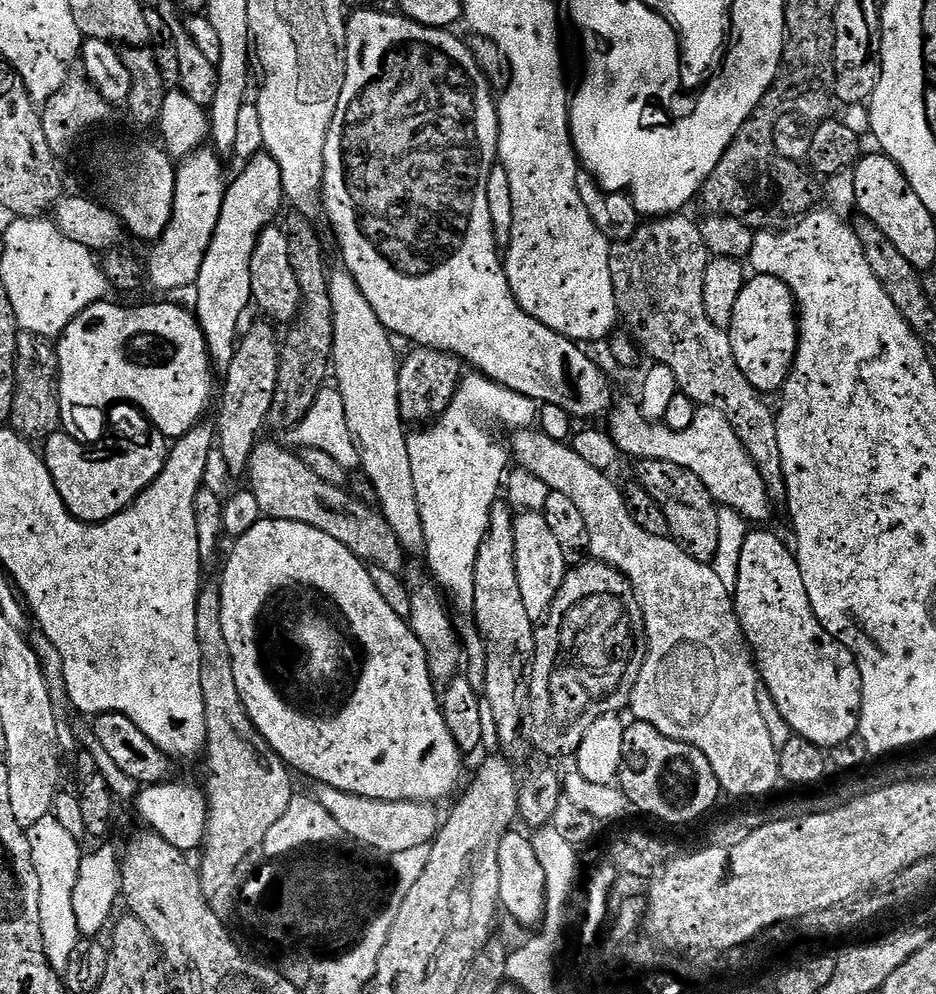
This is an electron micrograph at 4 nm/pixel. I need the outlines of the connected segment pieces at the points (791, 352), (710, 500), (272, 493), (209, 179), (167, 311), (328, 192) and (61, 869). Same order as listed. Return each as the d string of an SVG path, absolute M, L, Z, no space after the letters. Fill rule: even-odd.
M753 275L745 283L742 294L738 294L734 318L726 331L738 362L738 370L746 374L746 382L750 382L750 386L754 386L761 394L779 393L792 373L800 341L798 305L786 282L773 276Z
M641 460L635 465L635 483L641 484L658 502L662 508L662 514L666 516L666 522L670 522L670 536L680 545L690 558L694 558L703 564L711 564L718 549L718 512L719 507L710 490L690 470L682 466L674 466L674 462L662 462L661 460Z
M257 443L255 450L252 452L246 480L252 483L249 484L250 490L254 494L254 498L258 498L260 511L267 519L309 524L314 526L314 530L322 530L322 534L330 534L330 538L342 542L342 546L350 549L365 564L385 567L386 570L399 574L404 572L405 550L398 542L394 530L390 530L386 518L381 516L373 505L352 499L344 488L330 486L330 482L322 482L322 478L318 478L318 474L314 474L314 470L310 470L310 466L306 466L306 462L302 462L295 451L287 452L280 444L264 443Z
M204 146L185 156L176 169L172 217L156 246L160 248L153 250L152 261L146 264L147 283L152 283L160 292L191 289L198 278L198 270L202 270L202 258L206 258L206 250L210 250L214 226L218 226L218 214L222 214L226 187L224 168L215 154L211 147Z
M107 299L91 304L66 330L55 345L58 358L60 389L60 422L63 431L83 444L93 443L91 408L104 408L127 402L136 405L164 436L179 438L205 419L208 403L213 403L212 372L214 365L208 356L208 343L200 322L180 304L144 304L141 308L123 308L108 304Z
M356 12L347 17L348 45L346 46L346 78L342 86L342 98L338 98L338 110L326 138L324 151L324 190L322 208L328 212L328 220L336 231L340 252L344 255L343 267L358 282L366 302L374 306L374 314L393 337L413 340L421 348L437 348L458 357L469 369L488 376L494 382L522 394L540 404L562 406L573 418L600 416L613 407L612 388L600 368L583 352L575 340L567 340L562 334L550 330L538 322L514 298L510 282L504 273L501 249L496 247L494 230L490 222L490 206L486 203L486 182L490 182L493 166L498 163L496 147L500 141L500 114L498 100L492 97L492 88L476 61L476 56L455 36L455 31L422 26L402 14L392 12Z
M51 814L42 818L31 828L27 829L30 850L34 858L34 870L38 870L38 886L40 887L40 925L42 926L42 938L46 946L48 961L57 972L63 974L68 968L70 954L74 954L74 946L78 946L81 940L78 930L78 918L74 918L74 892L78 882L78 870L82 859L81 841L70 838L70 833L60 825Z

